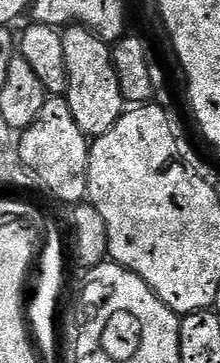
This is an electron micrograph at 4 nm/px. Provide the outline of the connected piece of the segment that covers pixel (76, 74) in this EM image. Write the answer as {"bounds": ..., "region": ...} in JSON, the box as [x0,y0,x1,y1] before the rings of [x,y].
{"bounds":[62,26,124,138],"region":[[[81,26],[67,27],[62,32],[62,41],[70,82],[65,90],[64,99],[72,110],[72,118],[76,118],[76,126],[80,126],[80,130],[88,138],[108,134],[108,130],[116,126],[124,111],[124,101],[120,94],[120,82],[116,78],[111,45],[102,41],[89,28]]]}

